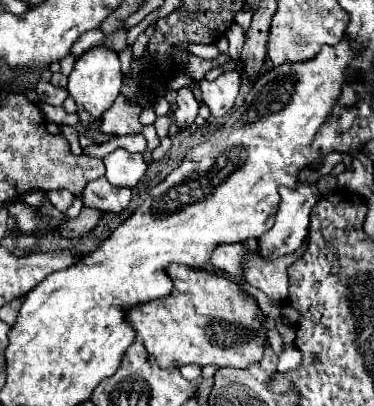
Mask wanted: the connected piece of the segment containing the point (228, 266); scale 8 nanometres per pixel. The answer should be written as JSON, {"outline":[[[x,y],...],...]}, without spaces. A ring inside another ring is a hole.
{"outline":[[[224,244],[224,246],[218,246],[214,252],[212,252],[212,258],[210,258],[210,264],[220,270],[220,272],[226,272],[230,276],[236,276],[236,274],[242,274],[242,260],[244,260],[244,244]]]}

